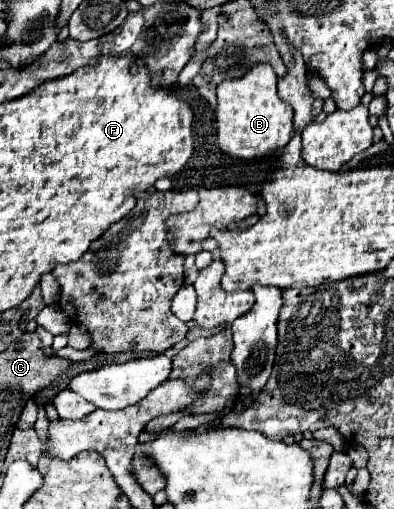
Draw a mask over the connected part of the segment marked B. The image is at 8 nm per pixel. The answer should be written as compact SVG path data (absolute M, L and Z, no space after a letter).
M269 64L255 66L243 78L223 80L217 86L217 142L219 148L235 158L267 156L293 136L293 108L277 96L277 76Z

